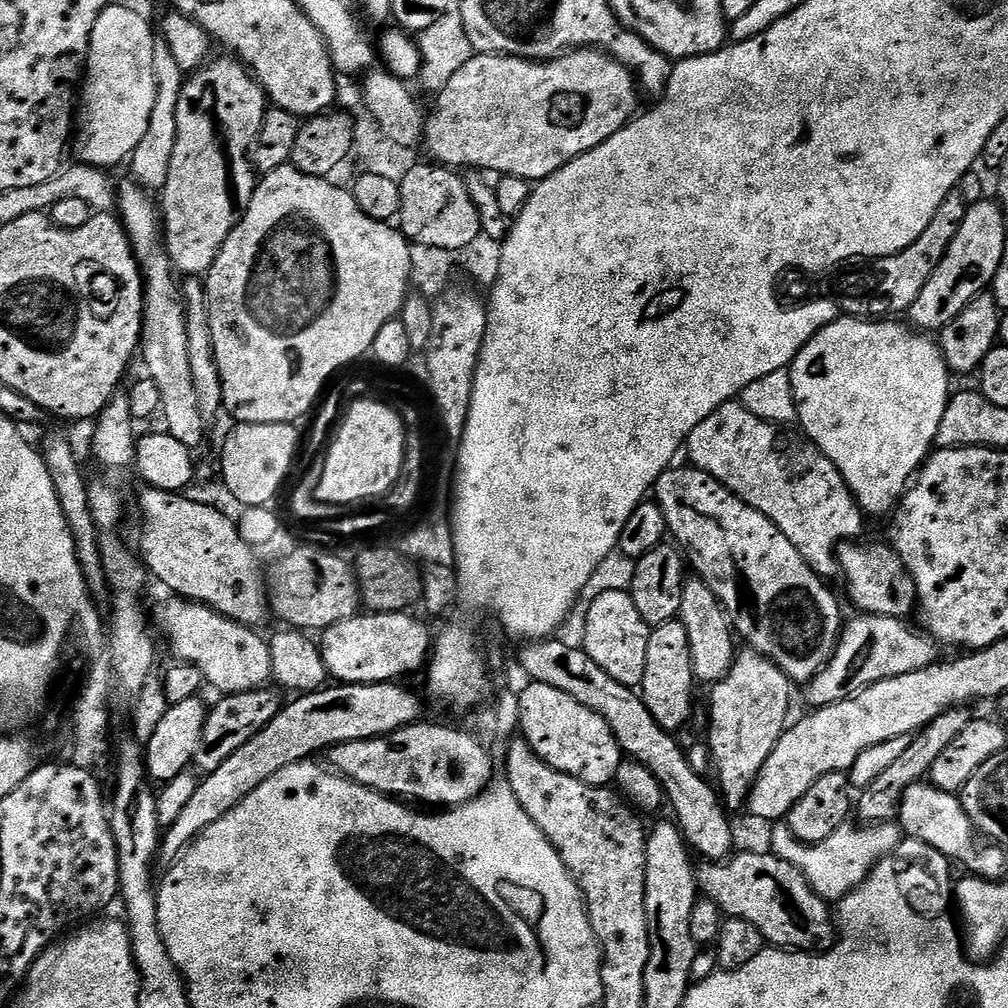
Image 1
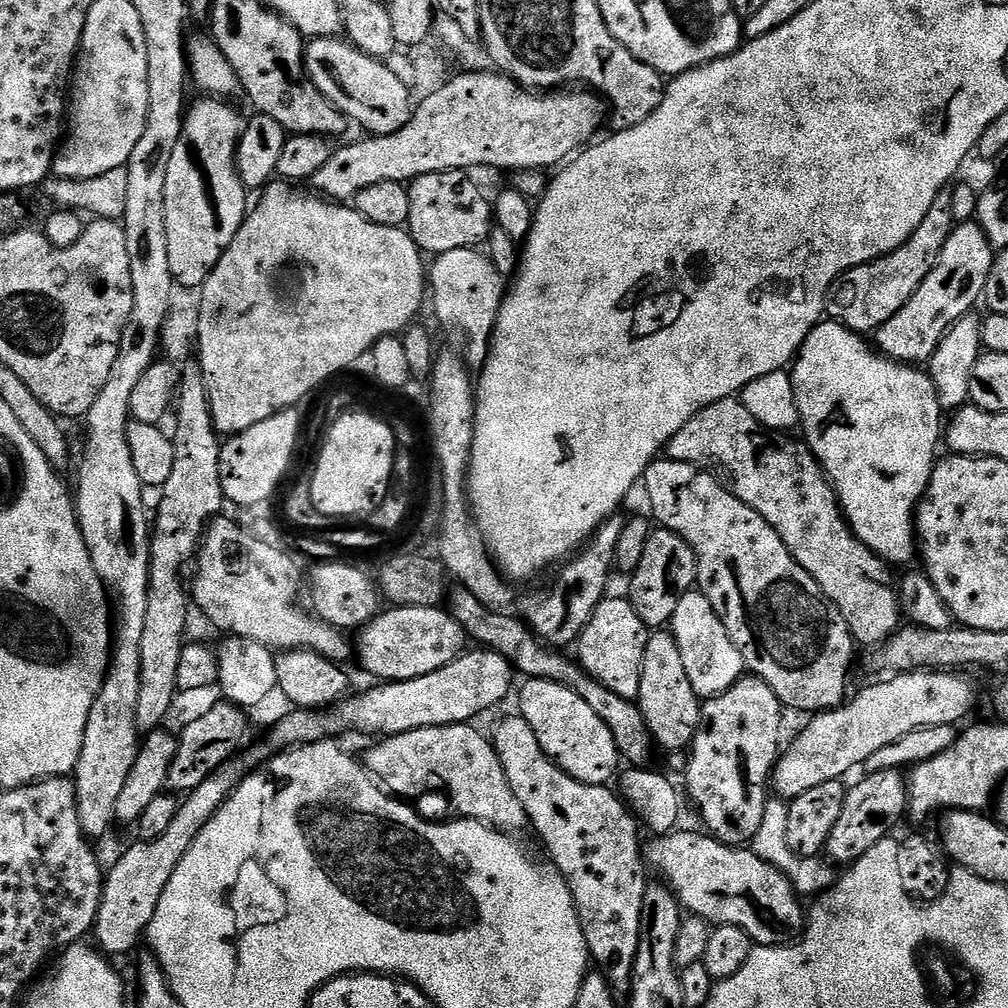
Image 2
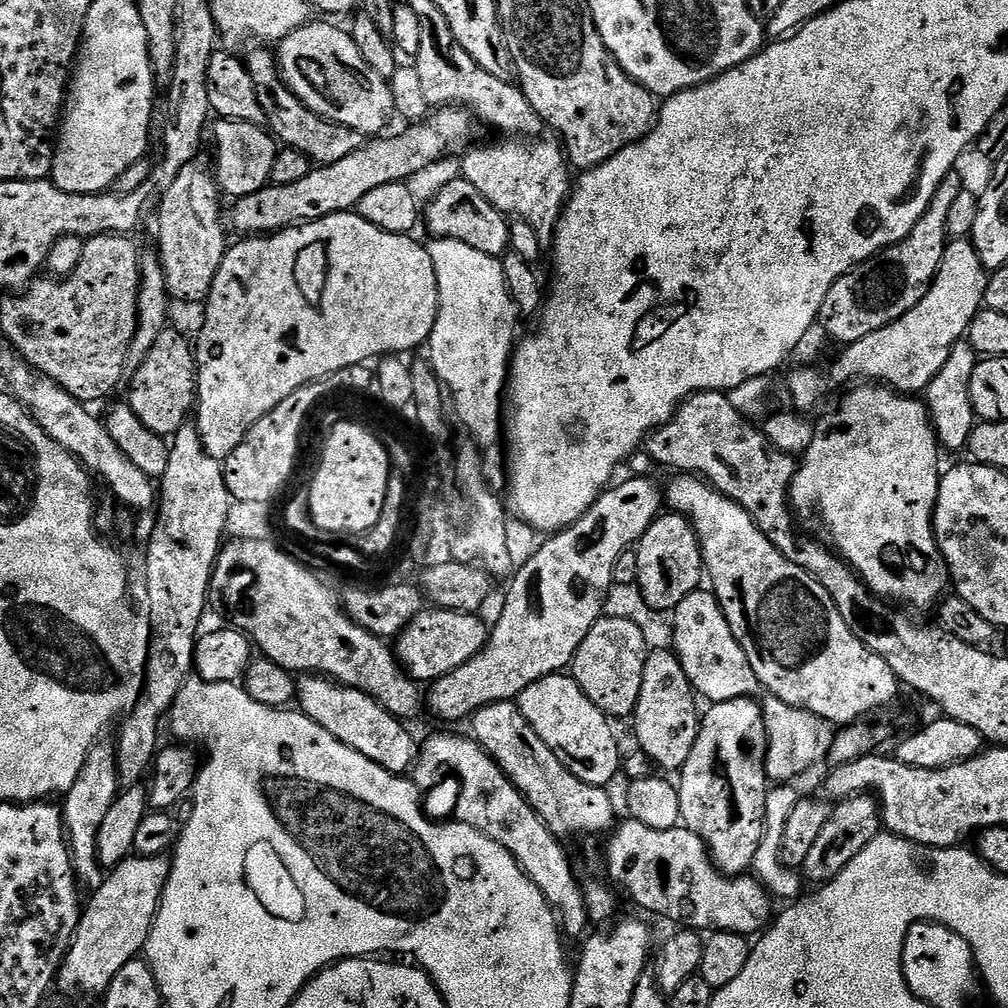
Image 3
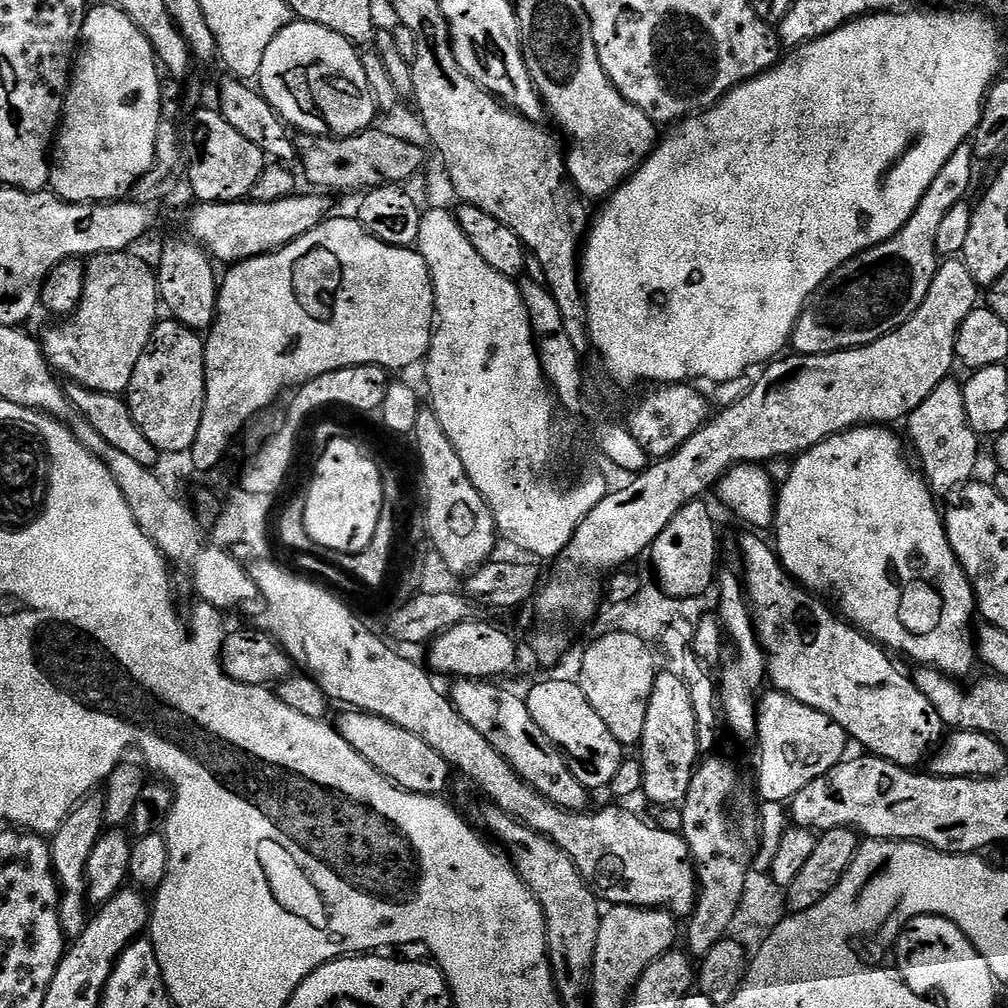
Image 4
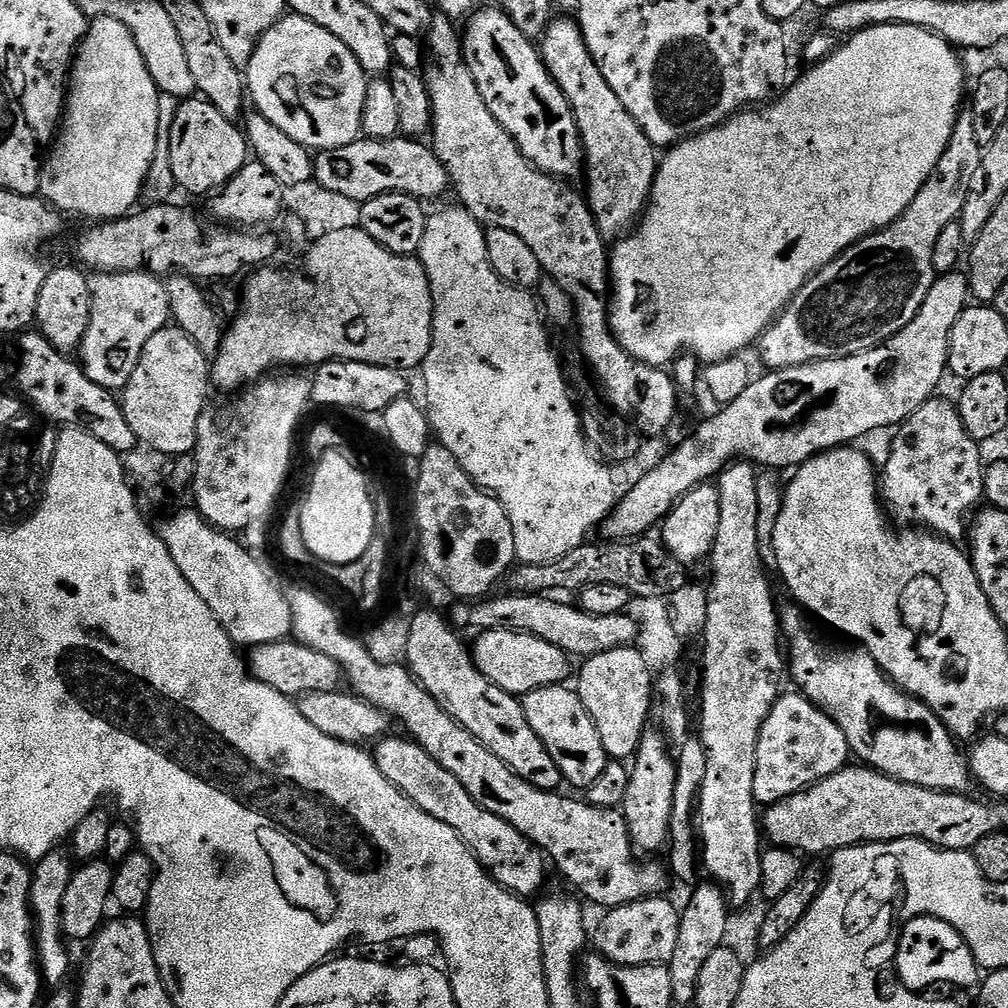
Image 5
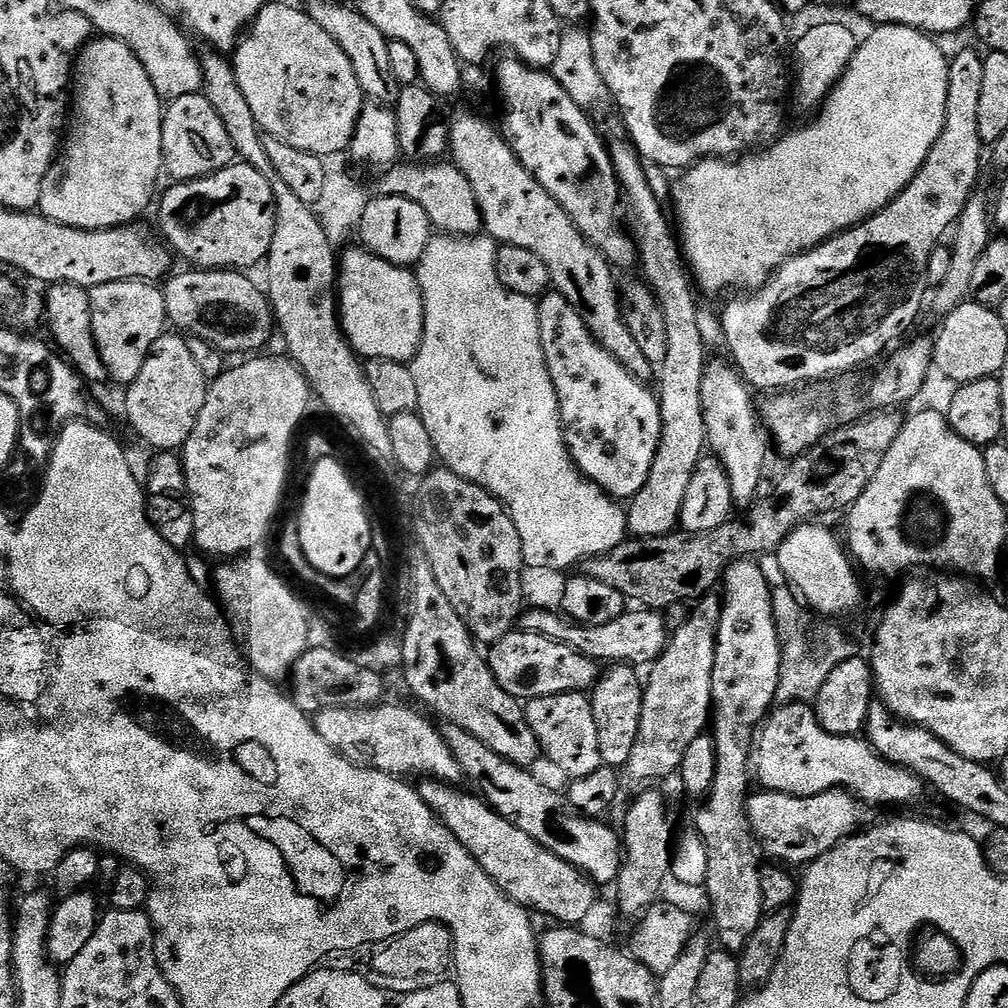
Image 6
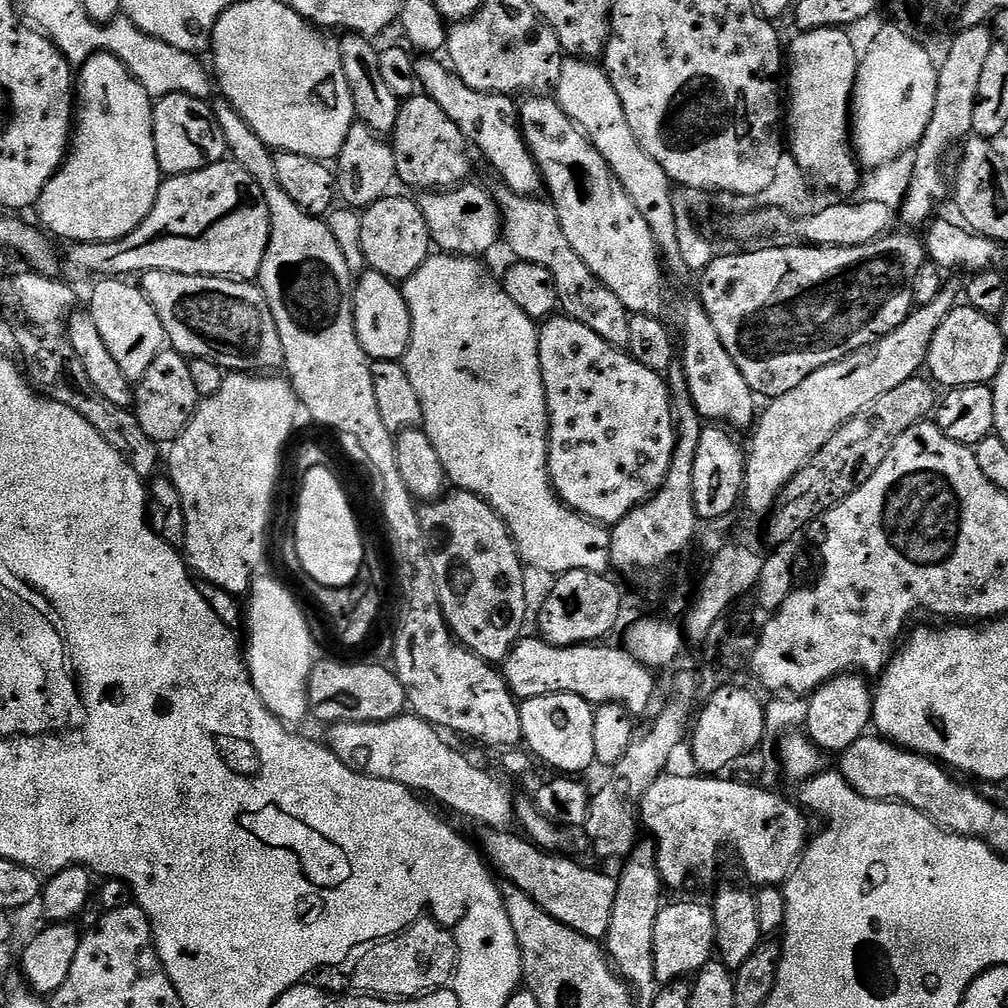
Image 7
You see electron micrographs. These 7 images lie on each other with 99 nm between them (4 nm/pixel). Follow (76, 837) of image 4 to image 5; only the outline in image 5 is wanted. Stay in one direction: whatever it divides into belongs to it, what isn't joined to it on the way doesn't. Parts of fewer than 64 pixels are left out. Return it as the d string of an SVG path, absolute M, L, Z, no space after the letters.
M57 850L46 854L40 860L35 861L32 868L32 914L40 975L45 985L56 984L52 986L63 985L60 983L67 978L68 971L72 968L72 956L68 953L70 944L66 939L64 927L64 899L66 886L70 886L74 864L69 853L63 851Z

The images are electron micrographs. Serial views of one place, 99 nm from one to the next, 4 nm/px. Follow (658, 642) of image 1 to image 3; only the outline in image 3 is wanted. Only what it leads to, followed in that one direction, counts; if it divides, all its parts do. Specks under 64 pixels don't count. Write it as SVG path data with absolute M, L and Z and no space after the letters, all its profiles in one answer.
M666 648L649 651L646 670L642 670L642 694L638 694L634 721L639 751L647 754L657 769L675 773L690 758L702 719L701 713L696 713L696 703L698 697L675 651Z

